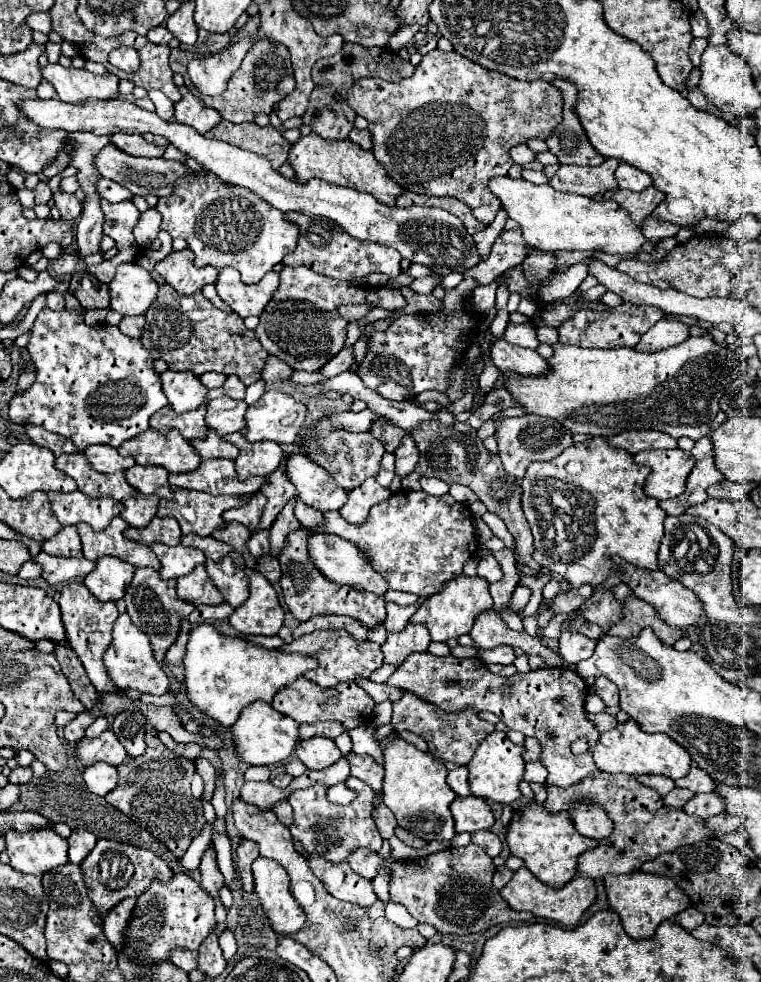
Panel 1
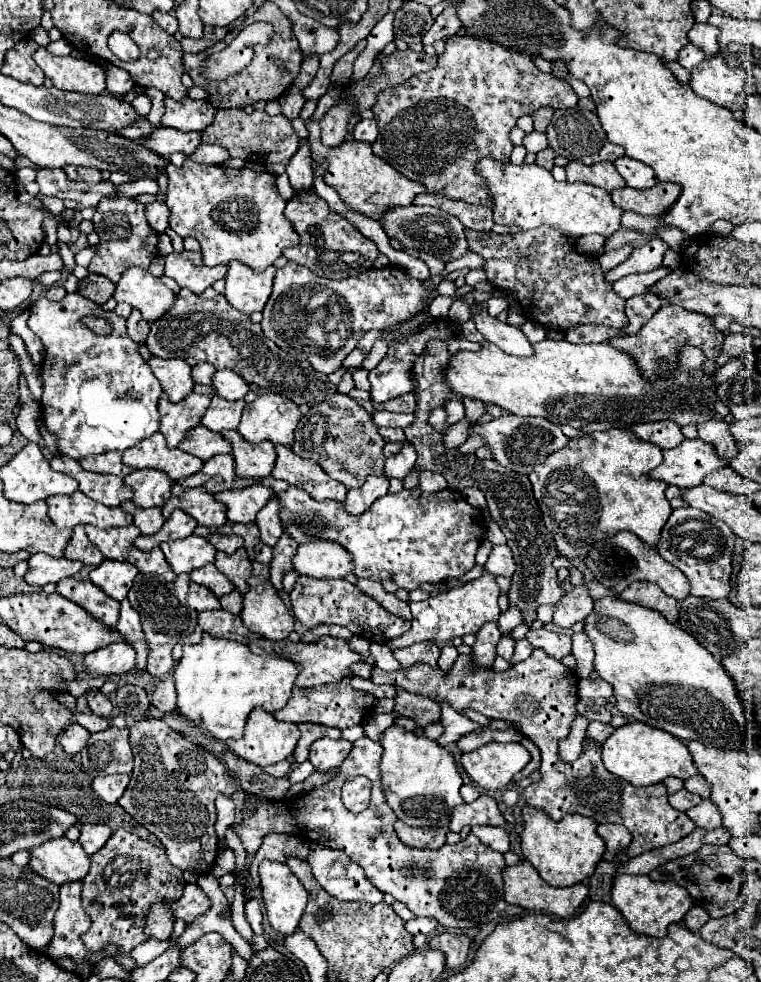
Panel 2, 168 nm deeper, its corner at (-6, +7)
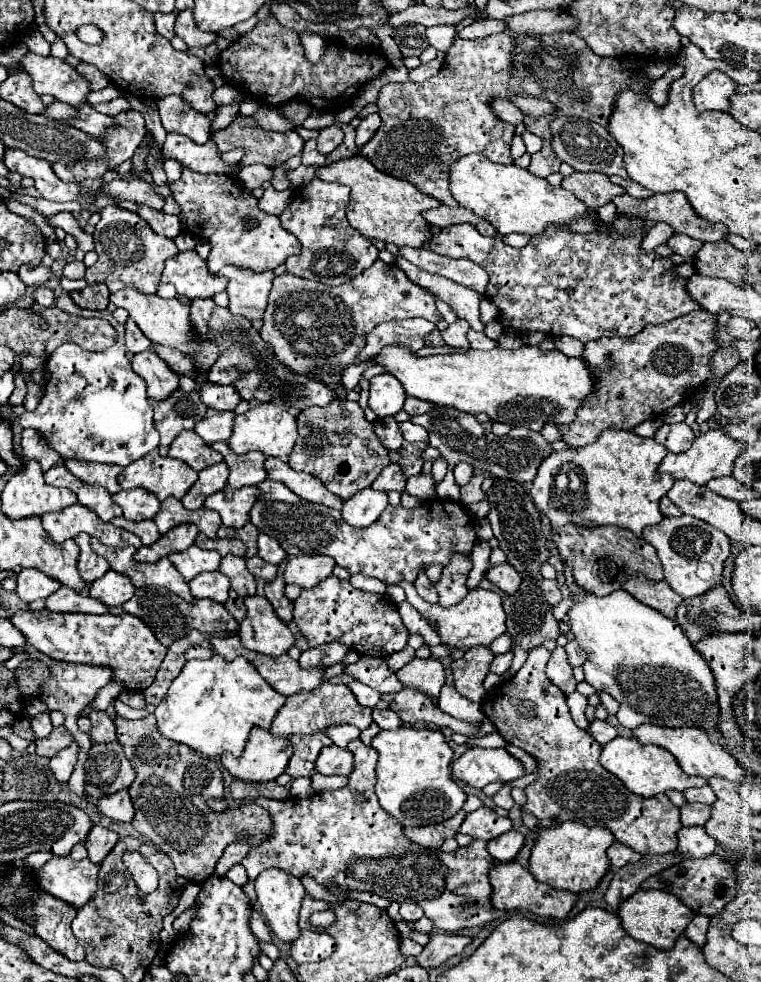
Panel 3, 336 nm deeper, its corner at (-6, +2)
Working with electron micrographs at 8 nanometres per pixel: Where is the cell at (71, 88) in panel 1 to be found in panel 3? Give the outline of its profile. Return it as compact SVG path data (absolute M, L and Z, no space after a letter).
M29 51L21 59L21 65L33 77L33 87L39 95L53 95L73 107L87 103L87 95L91 93L89 83L67 61L57 57L41 57Z

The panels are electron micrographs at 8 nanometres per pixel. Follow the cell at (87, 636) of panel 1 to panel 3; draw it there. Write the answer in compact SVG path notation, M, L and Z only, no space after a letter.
M61 587L53 595L49 595L45 607L57 613L93 613L93 615L109 613L109 607L101 605L101 601L97 601L95 597L87 593L75 593L69 587Z

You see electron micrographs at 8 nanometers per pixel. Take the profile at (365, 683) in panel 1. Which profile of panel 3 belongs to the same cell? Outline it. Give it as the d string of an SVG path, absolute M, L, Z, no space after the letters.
M351 681L349 683L349 689L353 691L353 695L357 697L357 701L361 703L361 705L365 705L365 707L377 707L377 705L381 705L381 693L377 693L375 689L371 689L371 687L367 687L367 685L361 685L359 681Z

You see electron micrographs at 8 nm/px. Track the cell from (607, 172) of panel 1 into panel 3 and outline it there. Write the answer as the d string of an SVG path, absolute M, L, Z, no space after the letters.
M571 173L561 183L563 189L575 193L589 209L599 209L601 205L609 203L615 195L625 193L621 185L615 185L609 181L603 173Z

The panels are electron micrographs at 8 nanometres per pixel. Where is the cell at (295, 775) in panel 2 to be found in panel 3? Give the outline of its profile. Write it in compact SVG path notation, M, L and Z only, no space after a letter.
M301 777L301 779L293 779L291 783L291 795L293 797L311 797L315 795L313 787L311 787L311 779L309 777Z

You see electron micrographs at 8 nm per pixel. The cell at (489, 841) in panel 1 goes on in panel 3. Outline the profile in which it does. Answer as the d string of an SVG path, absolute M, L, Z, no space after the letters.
M509 831L509 833L501 835L501 837L495 837L495 839L487 841L487 851L495 861L507 863L507 861L513 861L517 857L523 843L525 843L525 837L521 833Z

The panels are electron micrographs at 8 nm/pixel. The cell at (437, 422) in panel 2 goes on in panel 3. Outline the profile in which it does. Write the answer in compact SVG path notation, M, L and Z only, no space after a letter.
M435 407L423 415L411 417L411 421L427 429L429 445L439 449L439 453L449 461L448 471L436 489L437 495L447 501L457 502L460 499L460 487L456 484L453 475L455 463L459 461L467 461L473 467L491 471L491 475L499 479L513 479L519 483L527 483L535 479L541 461L553 453L551 443L541 433L533 433L531 429L517 425L517 427L511 427L511 431L505 437L497 437L485 431L471 413L461 413L459 409Z

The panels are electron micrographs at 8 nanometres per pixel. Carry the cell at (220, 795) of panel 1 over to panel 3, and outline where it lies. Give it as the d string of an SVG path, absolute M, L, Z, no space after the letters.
M255 909L251 911L249 927L251 927L253 935L255 935L255 937L259 937L261 941L271 941L271 931L269 931L269 927L267 927L267 923L265 923L263 915L261 915L261 913L257 913Z

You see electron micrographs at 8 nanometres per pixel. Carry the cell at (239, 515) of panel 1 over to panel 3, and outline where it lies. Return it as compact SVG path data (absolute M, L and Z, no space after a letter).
M255 485L241 487L241 489L225 487L223 491L209 495L205 501L205 507L217 511L225 527L239 529L249 523L249 511L259 501L259 495L261 491Z

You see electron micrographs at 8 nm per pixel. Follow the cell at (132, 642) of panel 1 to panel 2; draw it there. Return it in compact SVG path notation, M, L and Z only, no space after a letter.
M111 644L103 650L85 654L83 664L91 678L97 676L111 676L111 674L123 674L131 672L135 666L135 650L129 644Z

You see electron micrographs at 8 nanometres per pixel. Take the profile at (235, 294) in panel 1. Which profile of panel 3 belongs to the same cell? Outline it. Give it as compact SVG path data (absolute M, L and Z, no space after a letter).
M237 265L223 267L219 271L229 279L229 311L233 315L243 315L247 319L261 319L267 307L267 295L273 283L273 271L253 273L251 269L241 269Z

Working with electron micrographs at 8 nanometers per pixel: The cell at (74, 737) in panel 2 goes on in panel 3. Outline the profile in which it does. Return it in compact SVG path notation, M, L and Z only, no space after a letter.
M71 743L69 747L61 749L61 753L57 753L53 759L51 759L51 771L55 773L57 781L69 781L73 769L75 769L75 763L77 763L77 743Z

